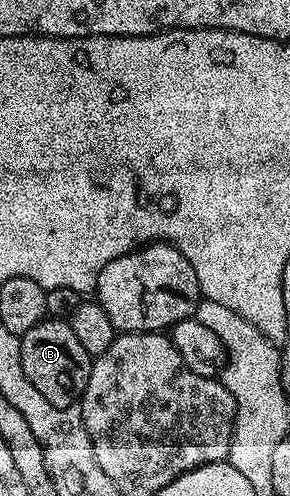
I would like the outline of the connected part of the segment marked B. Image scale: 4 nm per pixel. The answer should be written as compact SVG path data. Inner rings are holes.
M40 325L29 329L20 338L21 369L25 369L25 377L29 377L29 381L33 381L33 389L37 389L37 393L41 393L41 397L45 397L45 401L49 401L49 405L74 407L82 400L85 385L89 385L89 373L91 372L93 357L89 353L85 353L85 348L81 346L81 341L77 341L77 336L73 334L70 325L63 325L63 327L47 326Z

